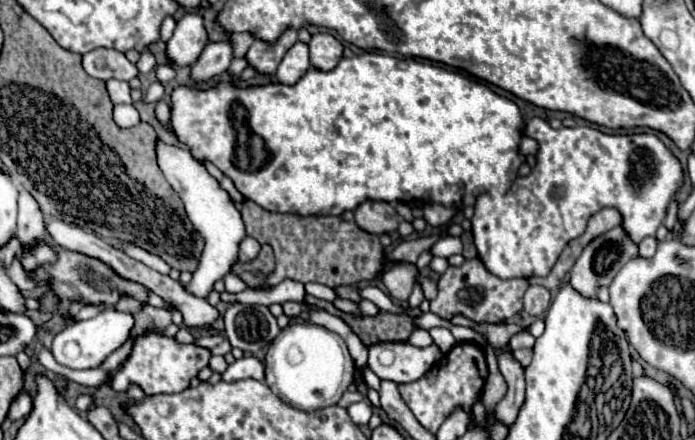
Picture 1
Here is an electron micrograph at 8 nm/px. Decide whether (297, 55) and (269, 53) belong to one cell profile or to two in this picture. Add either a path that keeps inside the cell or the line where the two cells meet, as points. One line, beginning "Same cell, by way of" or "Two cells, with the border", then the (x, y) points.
Two cells, with the border (275, 74), (286, 52), (299, 41)

